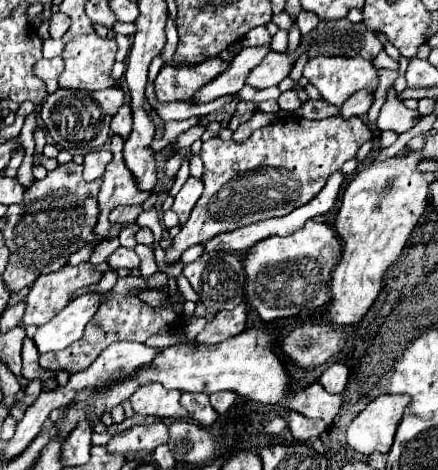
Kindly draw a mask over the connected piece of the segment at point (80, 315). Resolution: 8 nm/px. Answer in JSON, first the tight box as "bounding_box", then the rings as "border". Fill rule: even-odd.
{"bounding_box":[33,294,99,354],"border":[[[83,294],[57,312],[49,322],[41,324],[33,336],[39,354],[59,352],[83,336],[87,322],[99,308],[99,294]]]}

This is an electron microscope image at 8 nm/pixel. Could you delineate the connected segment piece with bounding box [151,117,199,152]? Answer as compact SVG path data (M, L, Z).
M191 117L183 121L167 121L165 122L164 135L160 140L154 139L151 142L151 148L157 152L161 148L165 148L170 143L174 142L176 138L189 128L199 124L199 117Z

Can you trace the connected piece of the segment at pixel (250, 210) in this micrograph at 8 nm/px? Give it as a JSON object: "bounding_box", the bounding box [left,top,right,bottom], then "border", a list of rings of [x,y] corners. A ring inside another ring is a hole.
{"bounding_box":[165,116,371,266],"border":[[[291,116],[255,130],[243,142],[235,142],[233,138],[221,140],[219,136],[209,138],[201,148],[205,190],[189,216],[189,224],[181,226],[179,234],[171,240],[171,246],[165,250],[165,264],[171,266],[177,262],[193,244],[203,244],[217,234],[253,222],[285,216],[309,202],[319,194],[327,176],[353,158],[369,138],[371,130],[361,118],[343,120],[341,116],[323,120]]]}

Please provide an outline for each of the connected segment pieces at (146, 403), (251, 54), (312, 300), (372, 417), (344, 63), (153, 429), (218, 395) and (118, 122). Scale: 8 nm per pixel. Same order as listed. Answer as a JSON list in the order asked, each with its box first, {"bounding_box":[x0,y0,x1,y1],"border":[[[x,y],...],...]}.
[{"bounding_box":[129,382,187,420],"border":[[[159,382],[141,386],[129,400],[137,414],[169,418],[169,420],[187,420],[187,410],[179,404],[179,390],[167,390]]]},{"bounding_box":[187,46,271,104],"border":[[[269,46],[243,48],[239,54],[233,56],[233,60],[229,62],[229,66],[227,66],[225,72],[221,72],[211,82],[207,82],[205,86],[201,86],[187,102],[191,102],[191,104],[203,104],[203,102],[211,102],[211,100],[215,100],[219,96],[233,94],[233,92],[241,90],[243,84],[245,84],[245,78],[249,74],[249,70],[255,68],[269,50],[271,50]]]},{"bounding_box":[245,218,341,322],"border":[[[317,218],[307,220],[301,230],[297,230],[291,236],[271,236],[255,244],[245,258],[245,272],[247,272],[247,298],[249,304],[259,312],[259,316],[265,322],[277,320],[277,318],[289,318],[299,314],[303,308],[319,308],[325,306],[331,300],[331,274],[341,258],[341,238],[329,226],[327,222],[321,222]]]},{"bounding_box":[347,394,409,454],"border":[[[391,394],[373,398],[363,412],[359,412],[347,428],[347,442],[355,452],[373,454],[389,452],[403,408],[409,404],[409,396]]]},{"bounding_box":[303,56,379,106],"border":[[[315,56],[305,64],[303,76],[309,80],[309,84],[313,84],[321,98],[327,100],[333,106],[341,106],[351,94],[355,94],[361,88],[367,88],[369,92],[375,92],[379,86],[379,74],[377,68],[373,66],[373,62],[363,60],[361,56]]]},{"bounding_box":[109,422,167,454],"border":[[[157,422],[151,426],[137,426],[127,432],[121,432],[109,440],[109,452],[113,454],[135,454],[151,452],[159,444],[167,444],[167,422]]]},{"bounding_box":[211,390,237,414],"border":[[[227,390],[215,392],[215,394],[211,394],[211,406],[213,406],[219,414],[223,414],[223,412],[229,410],[229,406],[235,402],[235,398],[237,398],[235,392],[227,392]]]},{"bounding_box":[111,102,131,138],"border":[[[125,102],[123,104],[123,108],[119,108],[119,112],[113,116],[113,120],[111,120],[111,130],[115,132],[115,134],[119,134],[121,138],[127,138],[129,136],[129,132],[131,132],[131,108],[129,108],[129,104]]]}]

